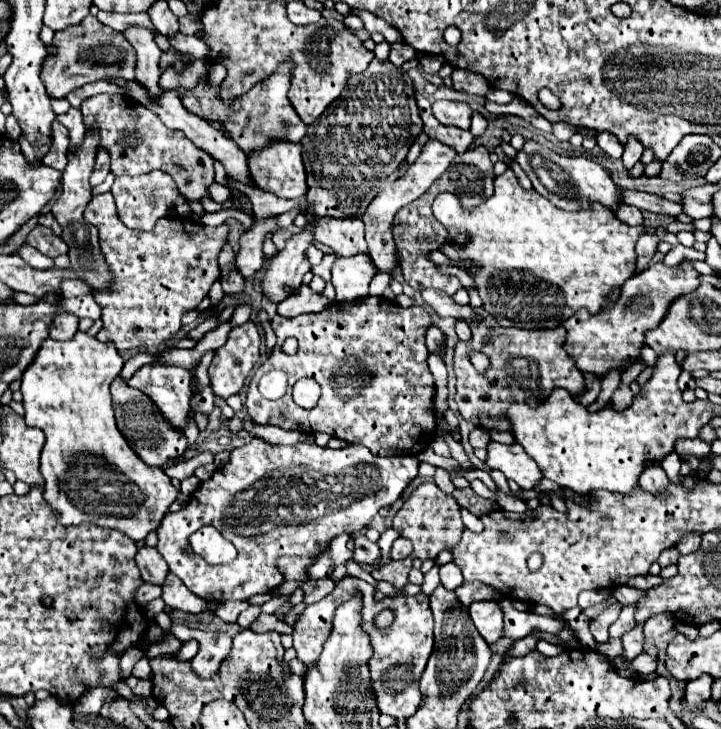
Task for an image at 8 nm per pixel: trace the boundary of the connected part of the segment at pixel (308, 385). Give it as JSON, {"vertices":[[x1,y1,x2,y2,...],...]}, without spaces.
{"vertices":[[302,378,294,384,292,396,300,407,311,409,316,406,320,398,320,386,315,380]]}

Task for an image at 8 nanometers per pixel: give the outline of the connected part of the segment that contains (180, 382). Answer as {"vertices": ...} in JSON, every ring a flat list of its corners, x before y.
{"vertices":[[170,364,144,366,128,384,142,390,160,408,172,428,184,432,190,414,190,370]]}

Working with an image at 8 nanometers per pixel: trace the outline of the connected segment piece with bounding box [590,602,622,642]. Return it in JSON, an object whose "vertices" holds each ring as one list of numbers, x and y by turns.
{"vertices":[[616,602,616,604,608,606,596,620,590,620,590,632,592,632,592,636,594,636,598,642,606,642,606,640,608,640,608,628,610,628,610,624,618,618,620,610,622,610,622,604]]}

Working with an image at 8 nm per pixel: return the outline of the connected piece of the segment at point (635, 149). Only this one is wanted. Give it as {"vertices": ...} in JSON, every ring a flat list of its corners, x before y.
{"vertices":[[630,140,626,146,626,154,622,154,622,162,624,162,624,168,626,170,632,170,632,166,640,160,640,156,642,156,642,146,638,144,638,140]]}

